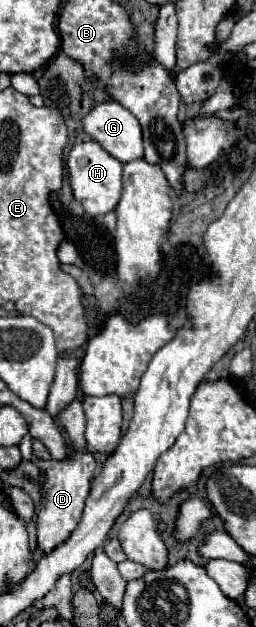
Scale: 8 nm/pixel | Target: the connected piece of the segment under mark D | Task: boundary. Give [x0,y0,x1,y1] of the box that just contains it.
[38,400,96,552]

